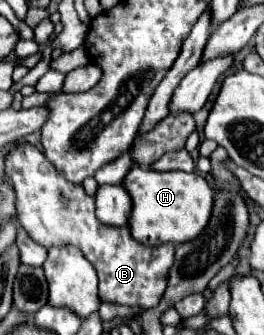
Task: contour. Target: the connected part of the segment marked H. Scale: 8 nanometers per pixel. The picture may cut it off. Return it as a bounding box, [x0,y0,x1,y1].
[124,167,216,247]

